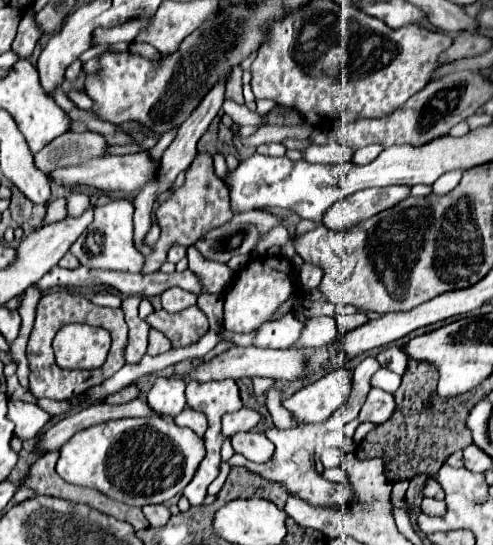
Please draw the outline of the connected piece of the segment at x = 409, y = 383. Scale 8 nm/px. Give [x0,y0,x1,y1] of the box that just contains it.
[360,360,472,482]

